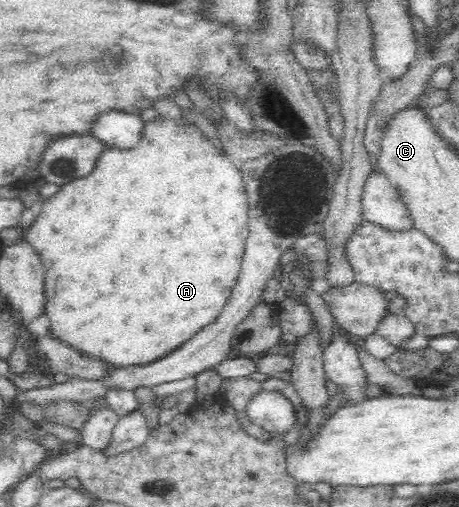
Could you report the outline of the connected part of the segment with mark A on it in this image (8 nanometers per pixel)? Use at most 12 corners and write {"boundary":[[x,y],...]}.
{"boundary":[[146,122],[25,230],[47,334],[100,368],[213,323],[238,167]]}

